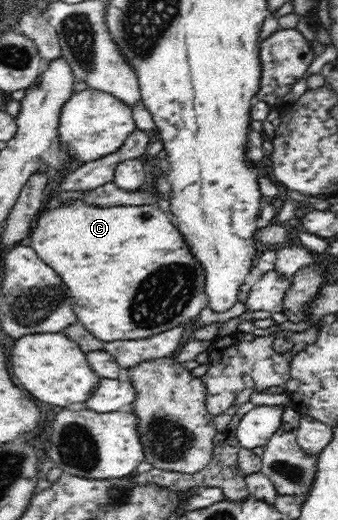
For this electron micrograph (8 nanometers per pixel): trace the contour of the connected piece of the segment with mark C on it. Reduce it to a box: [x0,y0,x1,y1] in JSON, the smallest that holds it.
[28,201,208,342]

